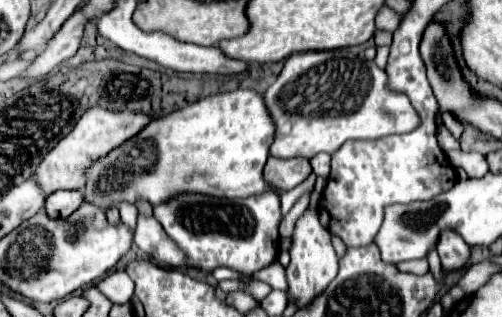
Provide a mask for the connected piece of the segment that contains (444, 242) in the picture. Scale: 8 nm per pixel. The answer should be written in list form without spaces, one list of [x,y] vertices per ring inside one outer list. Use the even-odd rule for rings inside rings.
[[[446,230],[442,232],[442,238],[438,242],[438,254],[442,260],[442,268],[446,272],[456,272],[468,264],[470,246],[466,246],[466,242],[458,234],[454,234],[452,230]]]

